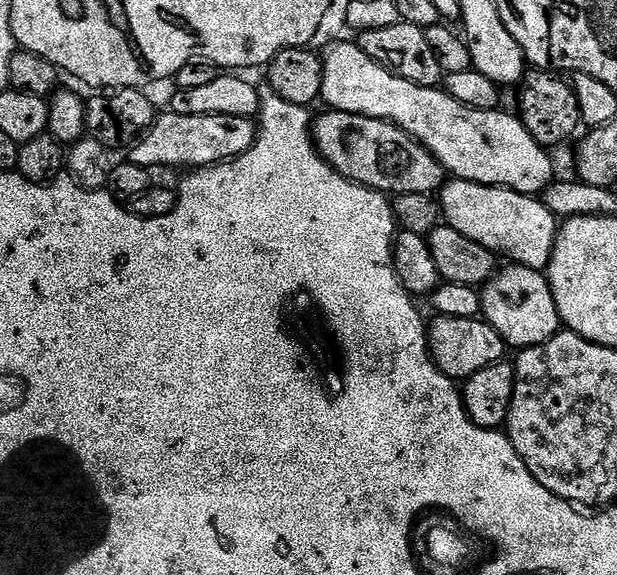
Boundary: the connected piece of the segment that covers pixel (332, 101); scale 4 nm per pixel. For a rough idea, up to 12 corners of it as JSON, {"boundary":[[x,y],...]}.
{"boundary":[[323,51],[325,107],[393,122],[449,175],[520,194],[552,158],[515,113],[475,110]]}

